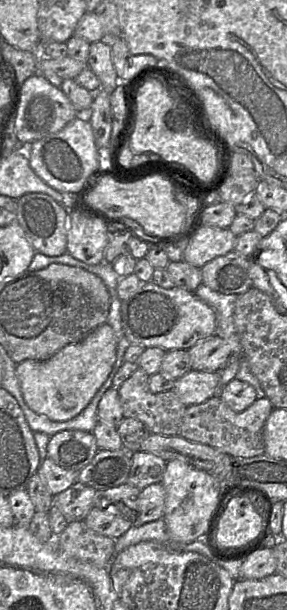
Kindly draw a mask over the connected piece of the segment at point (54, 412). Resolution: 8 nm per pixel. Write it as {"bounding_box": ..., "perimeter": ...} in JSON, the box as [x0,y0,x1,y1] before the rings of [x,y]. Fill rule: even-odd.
{"bounding_box":[16,322,116,421],"perimeter":[[[106,322],[80,342],[66,345],[47,360],[18,363],[16,374],[23,398],[31,410],[53,421],[67,421],[86,408],[107,380],[115,361],[116,338]]]}

